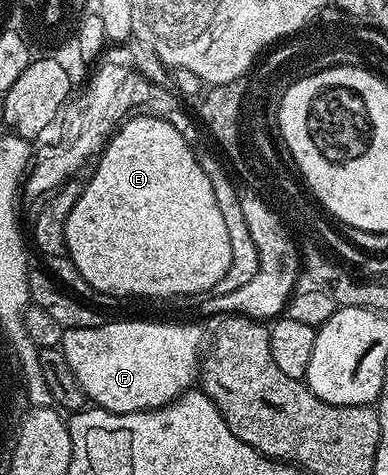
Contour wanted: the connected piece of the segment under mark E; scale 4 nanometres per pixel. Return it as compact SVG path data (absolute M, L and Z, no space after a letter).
M132 121L132 125L128 125L128 129L124 129L124 133L120 133L120 137L116 137L116 141L112 141L112 149L108 150L108 157L104 159L104 165L100 165L100 173L96 173L96 181L92 181L92 185L88 185L88 193L83 193L74 203L64 228L66 256L71 261L72 266L78 270L81 279L88 285L89 290L95 291L97 289L98 292L109 293L112 297L188 297L191 293L207 294L214 287L214 283L218 283L218 279L222 279L222 275L226 275L226 267L230 267L230 234L226 232L222 211L218 211L218 199L214 199L214 187L210 187L210 179L206 179L206 171L202 171L197 150L192 150L188 146L189 143L187 136L176 137L176 133L172 133L172 129L168 129L168 125L160 125L160 121Z

